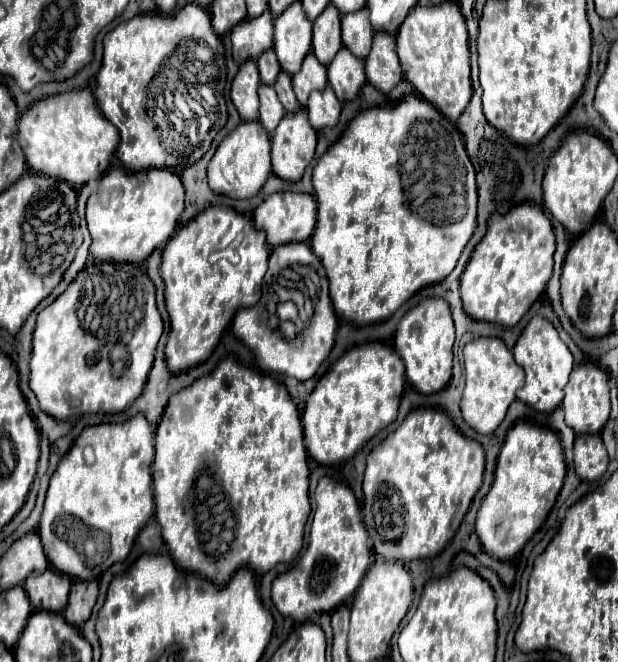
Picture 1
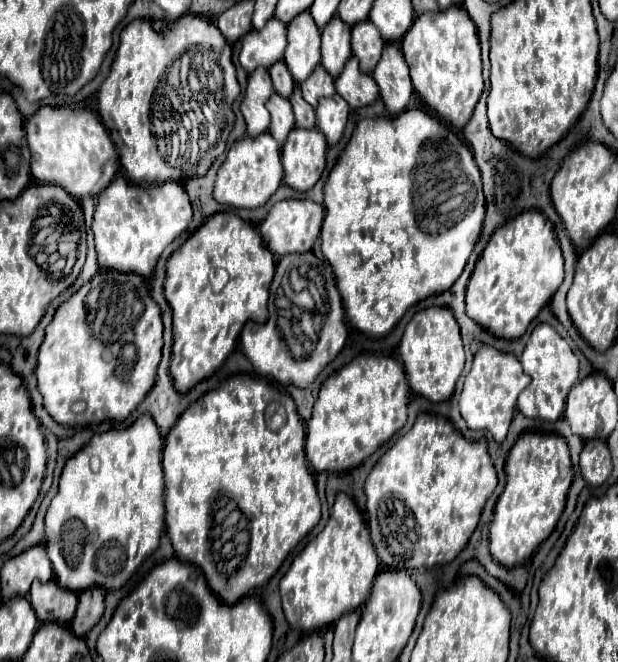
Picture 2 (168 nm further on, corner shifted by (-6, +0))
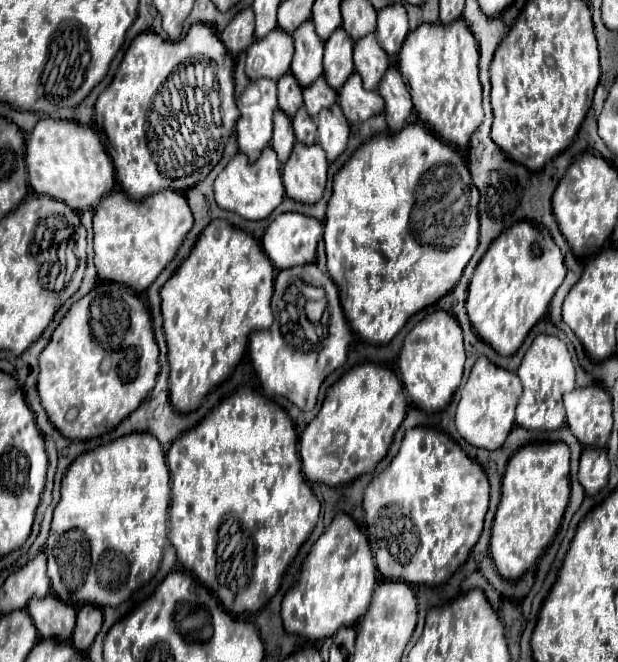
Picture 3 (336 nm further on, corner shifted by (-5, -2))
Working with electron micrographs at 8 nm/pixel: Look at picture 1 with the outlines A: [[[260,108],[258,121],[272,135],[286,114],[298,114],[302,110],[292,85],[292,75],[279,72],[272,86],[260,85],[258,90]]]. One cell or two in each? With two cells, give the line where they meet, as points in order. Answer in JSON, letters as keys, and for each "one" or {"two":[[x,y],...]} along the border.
{"A":{"two":[[272,85],[278,99],[286,113]]}}

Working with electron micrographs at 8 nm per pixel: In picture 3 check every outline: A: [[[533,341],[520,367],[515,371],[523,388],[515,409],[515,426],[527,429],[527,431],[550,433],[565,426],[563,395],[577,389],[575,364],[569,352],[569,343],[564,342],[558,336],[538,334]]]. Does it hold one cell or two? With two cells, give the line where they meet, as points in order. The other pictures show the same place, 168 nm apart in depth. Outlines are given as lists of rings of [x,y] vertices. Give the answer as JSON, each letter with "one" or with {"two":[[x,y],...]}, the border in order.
{"A":"one"}

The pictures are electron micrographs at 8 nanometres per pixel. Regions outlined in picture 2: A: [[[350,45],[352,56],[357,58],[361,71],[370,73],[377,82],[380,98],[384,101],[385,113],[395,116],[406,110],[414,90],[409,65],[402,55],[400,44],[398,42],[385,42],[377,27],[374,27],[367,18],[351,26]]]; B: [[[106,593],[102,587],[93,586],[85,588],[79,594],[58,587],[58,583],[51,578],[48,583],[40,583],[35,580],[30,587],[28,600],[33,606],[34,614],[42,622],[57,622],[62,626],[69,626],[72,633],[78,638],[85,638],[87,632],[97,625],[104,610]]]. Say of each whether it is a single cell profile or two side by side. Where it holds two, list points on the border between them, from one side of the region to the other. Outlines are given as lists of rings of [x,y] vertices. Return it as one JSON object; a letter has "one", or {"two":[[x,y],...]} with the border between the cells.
{"A":{"two":[[386,42],[379,58],[371,73]]},"B":{"two":[[78,594],[75,613],[69,625]]}}

